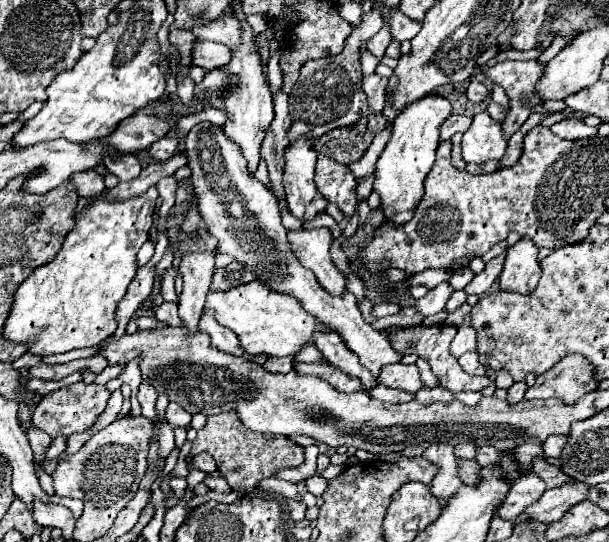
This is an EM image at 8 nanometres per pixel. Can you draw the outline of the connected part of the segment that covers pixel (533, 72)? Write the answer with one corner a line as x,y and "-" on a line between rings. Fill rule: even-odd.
504,60
490,68
480,66
478,70
482,74
486,74
486,78
490,78
494,84
502,86
506,90
506,94
510,96
510,112
506,114
506,120
502,122
504,138
510,140
510,136
514,132
518,132
520,126
528,120
528,116
530,116
528,104
542,102
534,94
534,86
536,86
536,80
542,76
544,66
536,60
526,60
526,62

